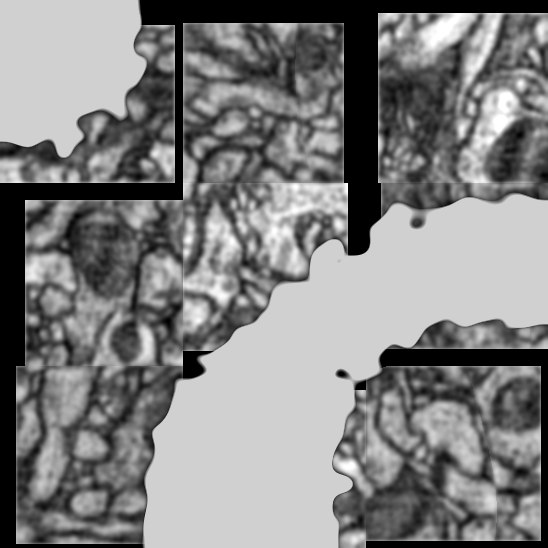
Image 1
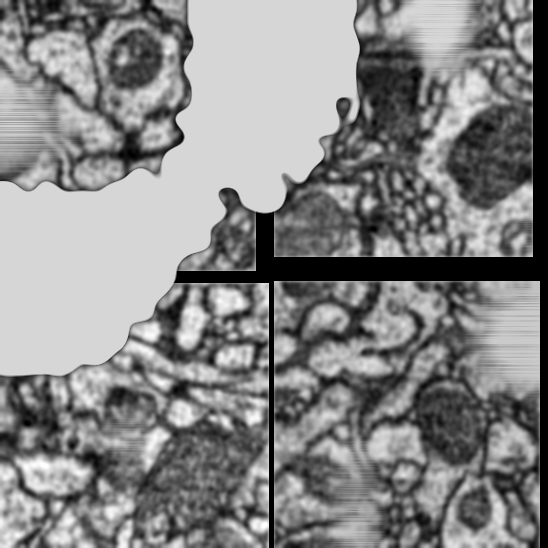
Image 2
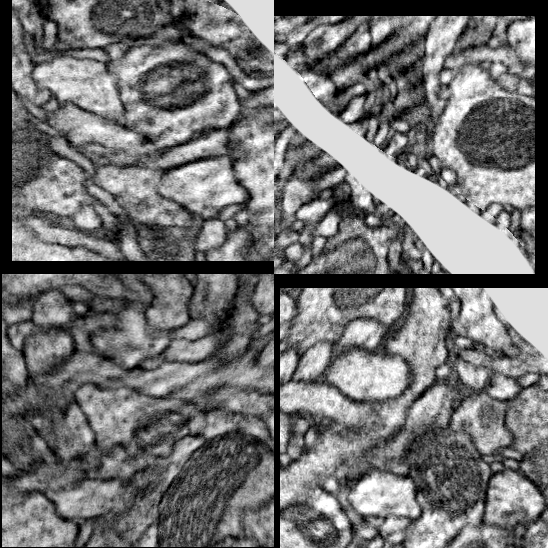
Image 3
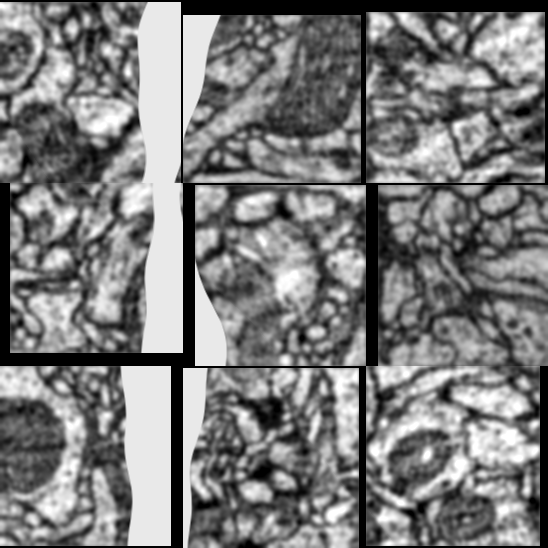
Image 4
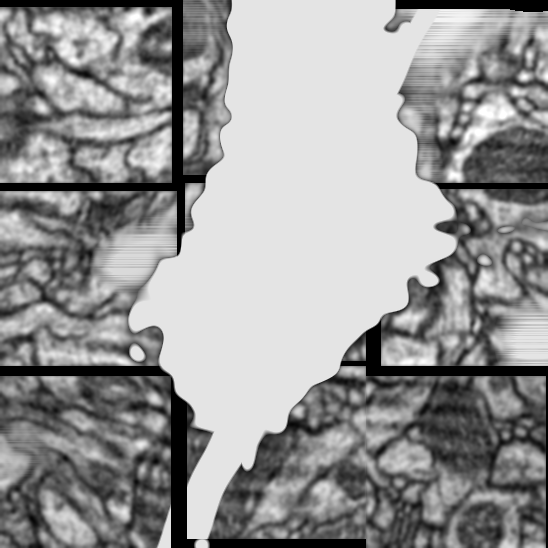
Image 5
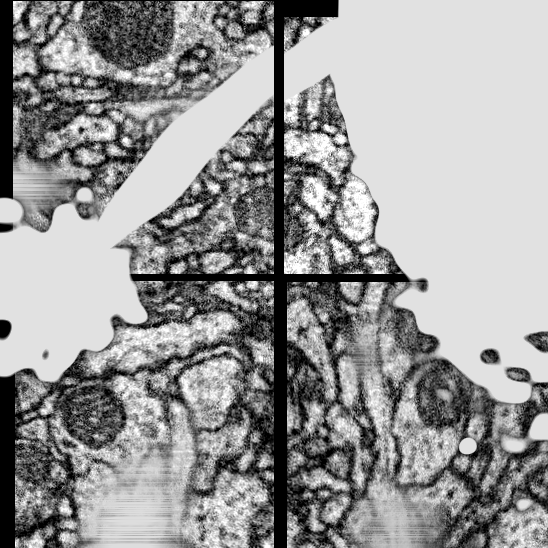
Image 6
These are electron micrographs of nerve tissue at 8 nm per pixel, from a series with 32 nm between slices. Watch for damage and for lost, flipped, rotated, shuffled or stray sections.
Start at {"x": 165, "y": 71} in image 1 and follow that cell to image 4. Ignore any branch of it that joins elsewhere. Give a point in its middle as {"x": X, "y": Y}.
{"x": 244, "y": 522}

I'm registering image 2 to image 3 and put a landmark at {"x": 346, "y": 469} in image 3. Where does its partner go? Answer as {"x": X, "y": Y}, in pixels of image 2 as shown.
{"x": 359, "y": 416}

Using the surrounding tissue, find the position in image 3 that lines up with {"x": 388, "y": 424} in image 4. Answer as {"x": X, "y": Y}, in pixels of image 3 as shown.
{"x": 216, "y": 122}

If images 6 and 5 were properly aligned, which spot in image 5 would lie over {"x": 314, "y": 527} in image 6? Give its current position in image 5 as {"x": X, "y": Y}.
{"x": 28, "y": 253}

